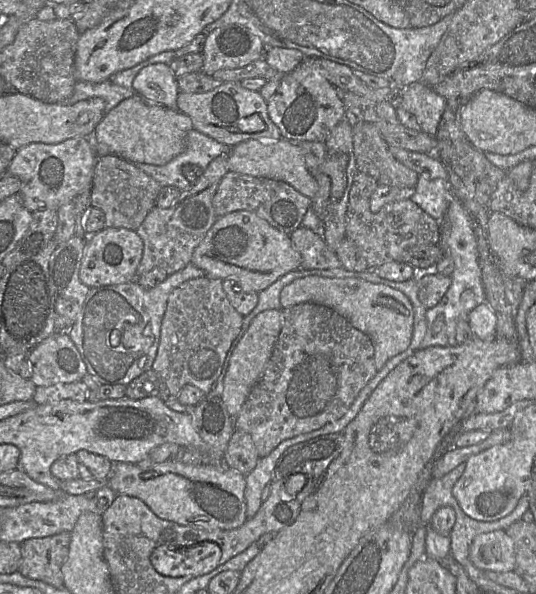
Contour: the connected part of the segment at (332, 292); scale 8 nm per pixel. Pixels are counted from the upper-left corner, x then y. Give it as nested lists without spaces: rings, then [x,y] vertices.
[[[306,276],[292,281],[281,290],[280,303],[283,309],[302,303],[316,303],[339,313],[373,341],[377,371],[382,369],[389,359],[405,351],[412,340],[414,324],[412,304],[402,292],[385,284],[370,283],[355,277]]]

